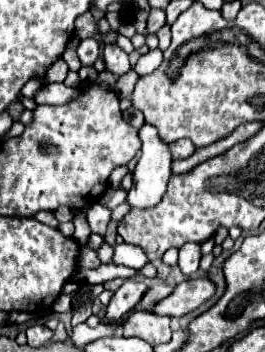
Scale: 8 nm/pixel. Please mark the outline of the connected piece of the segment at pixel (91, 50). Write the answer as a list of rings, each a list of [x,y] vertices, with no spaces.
[[[95,38],[81,40],[81,44],[77,48],[77,56],[79,56],[83,66],[93,66],[93,62],[99,58],[99,54],[101,54],[101,48],[99,48]]]

